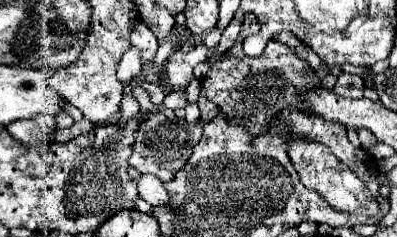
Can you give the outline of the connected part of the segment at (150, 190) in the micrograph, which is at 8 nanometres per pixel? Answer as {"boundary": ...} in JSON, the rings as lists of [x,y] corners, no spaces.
{"boundary":[[[143,175],[139,179],[139,197],[145,199],[153,207],[161,207],[169,201],[169,193],[165,191],[163,183],[151,175]]]}

